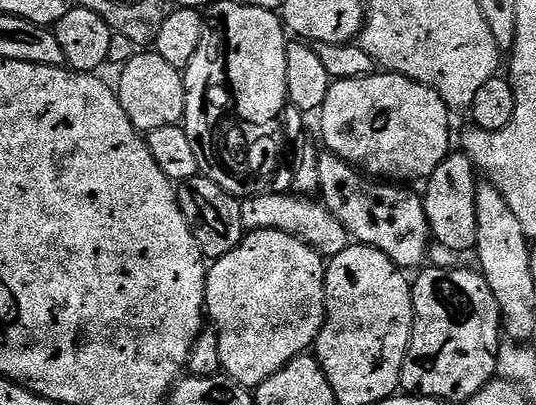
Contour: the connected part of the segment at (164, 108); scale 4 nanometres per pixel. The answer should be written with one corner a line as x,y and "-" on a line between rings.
138,52
126,66
120,67
121,79
115,82
123,112
138,132
176,126
185,117
185,79
182,71
171,68
156,52

